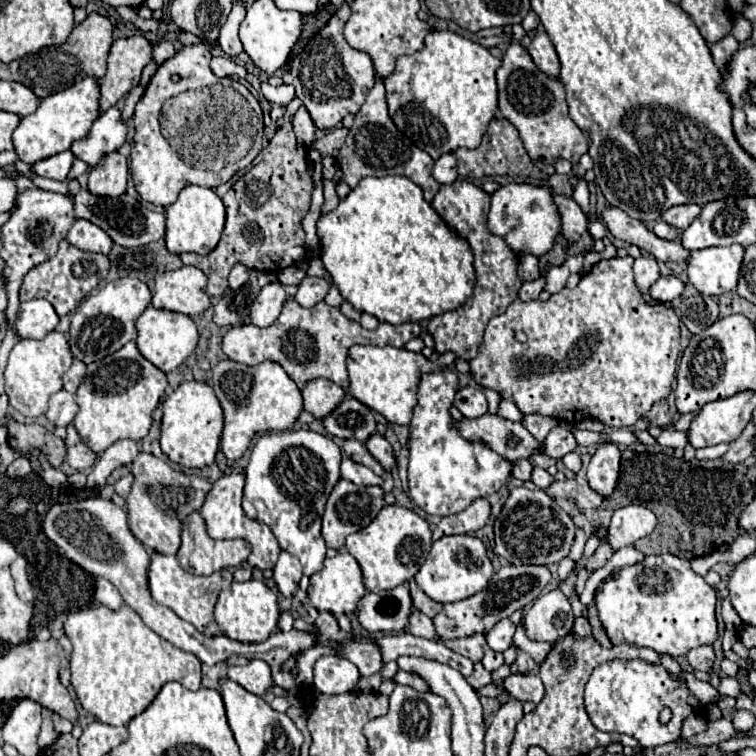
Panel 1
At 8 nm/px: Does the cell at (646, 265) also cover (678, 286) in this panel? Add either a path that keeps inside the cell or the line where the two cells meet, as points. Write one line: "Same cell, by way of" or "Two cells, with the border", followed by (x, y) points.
Two cells, with the border (662, 273), (657, 282), (655, 282), (653, 286), (650, 287), (650, 297), (655, 298), (655, 300), (660, 300), (665, 304)

